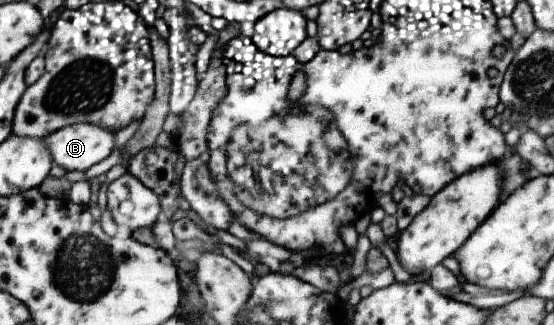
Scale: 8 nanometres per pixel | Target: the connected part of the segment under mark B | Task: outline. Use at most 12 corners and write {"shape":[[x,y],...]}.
{"shape":[[75,123],[44,137],[53,166],[87,171],[115,133]]}

